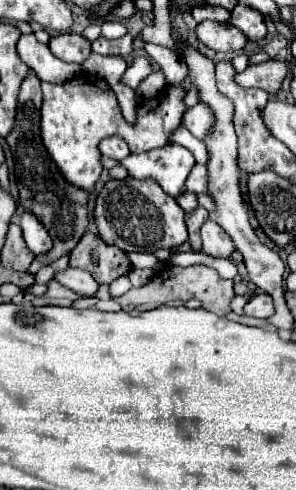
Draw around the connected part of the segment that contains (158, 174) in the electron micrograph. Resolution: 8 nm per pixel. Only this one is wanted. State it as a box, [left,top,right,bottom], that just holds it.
[104,145,194,197]

